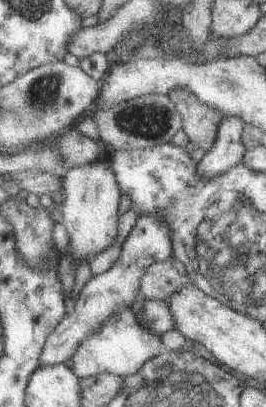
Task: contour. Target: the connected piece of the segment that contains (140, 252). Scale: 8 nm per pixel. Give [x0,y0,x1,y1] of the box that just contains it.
[38,215,171,367]

